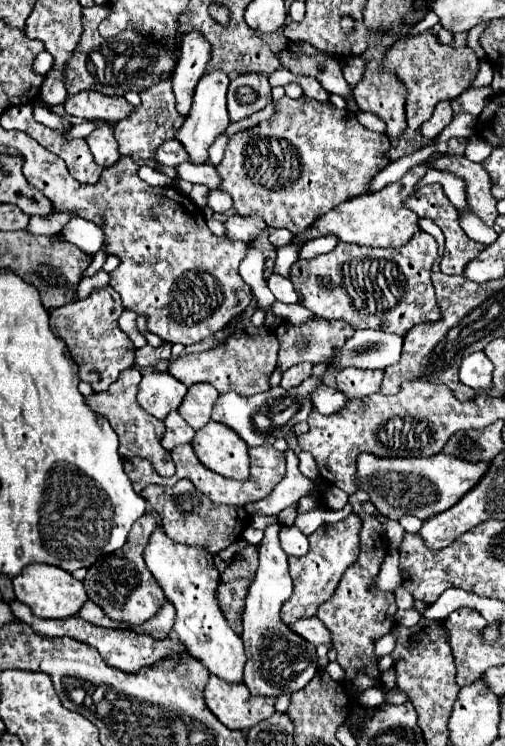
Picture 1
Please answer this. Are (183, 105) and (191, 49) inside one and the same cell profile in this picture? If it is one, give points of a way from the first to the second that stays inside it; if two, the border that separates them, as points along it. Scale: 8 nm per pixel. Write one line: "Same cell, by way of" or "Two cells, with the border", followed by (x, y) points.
Same cell, by way of (183, 76)

